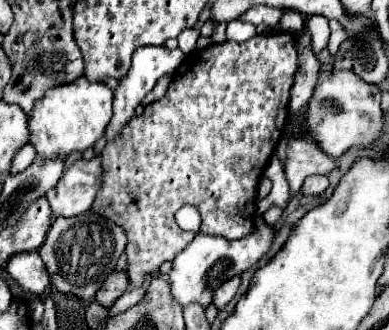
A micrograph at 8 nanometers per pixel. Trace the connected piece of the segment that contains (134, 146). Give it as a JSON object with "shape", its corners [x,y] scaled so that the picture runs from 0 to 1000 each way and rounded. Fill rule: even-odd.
{"shape":[[[728,91],[656,103],[625,133],[568,127],[501,152],[481,164],[450,212],[429,285],[373,321],[362,352],[342,352],[316,382],[306,424],[270,442],[260,461],[265,558],[239,612],[239,642],[321,697],[321,824],[337,873],[368,867],[383,830],[404,824],[419,794],[440,794],[501,721],[496,703],[470,703],[450,673],[450,642],[476,618],[512,636],[517,709],[620,727],[650,703],[650,648],[661,648],[661,558],[728,406],[743,273],[763,206],[763,115]]]}

